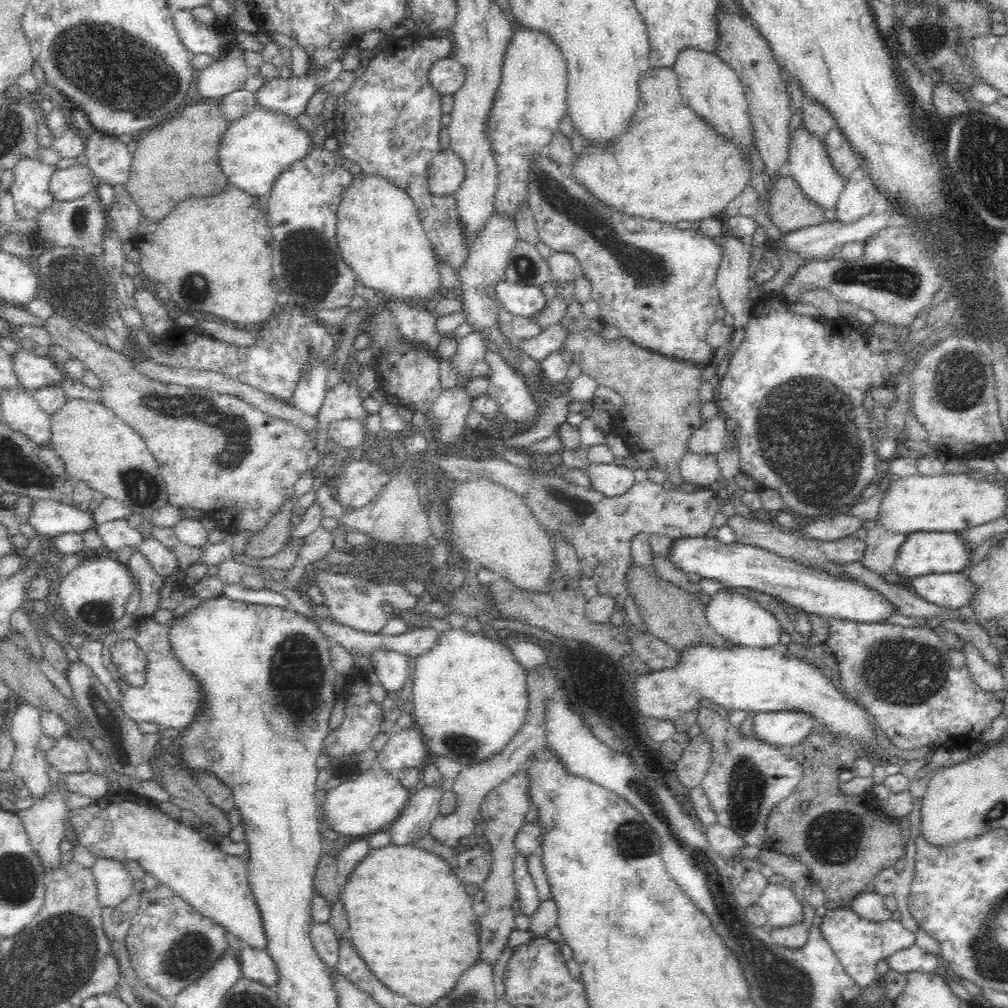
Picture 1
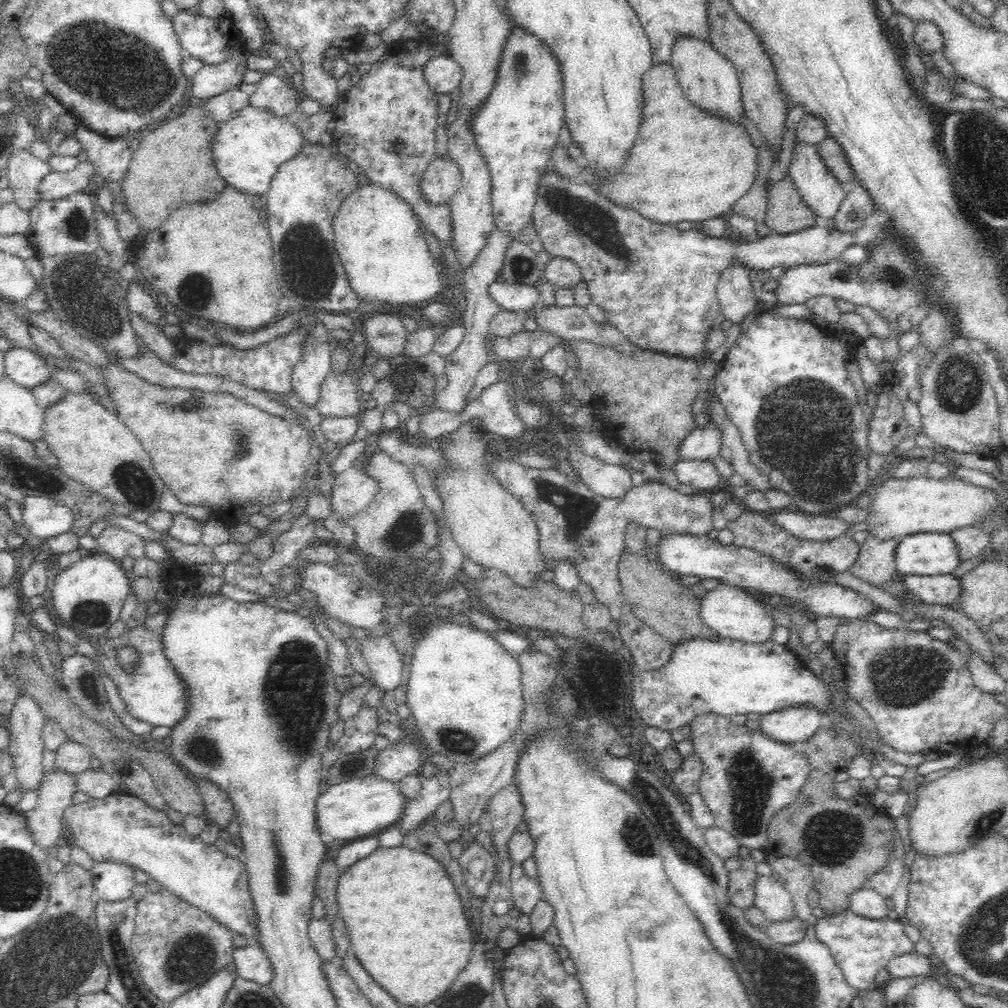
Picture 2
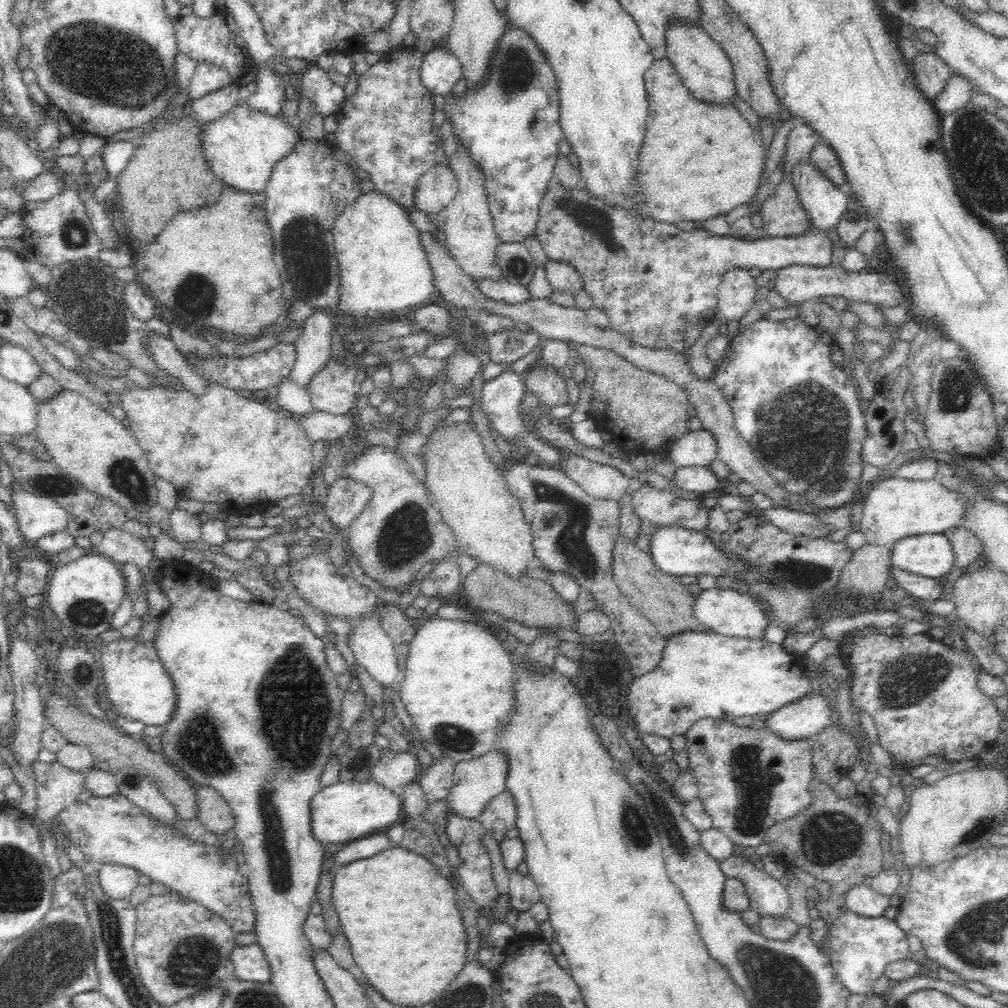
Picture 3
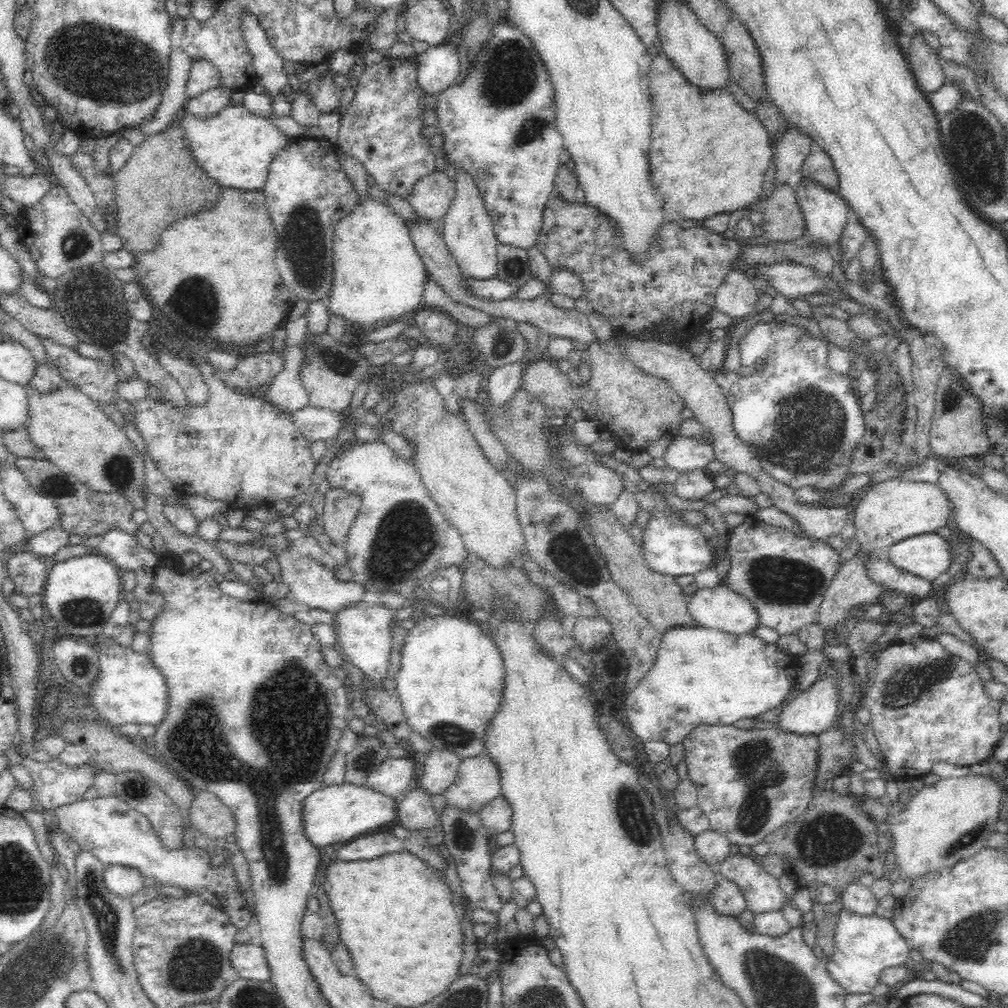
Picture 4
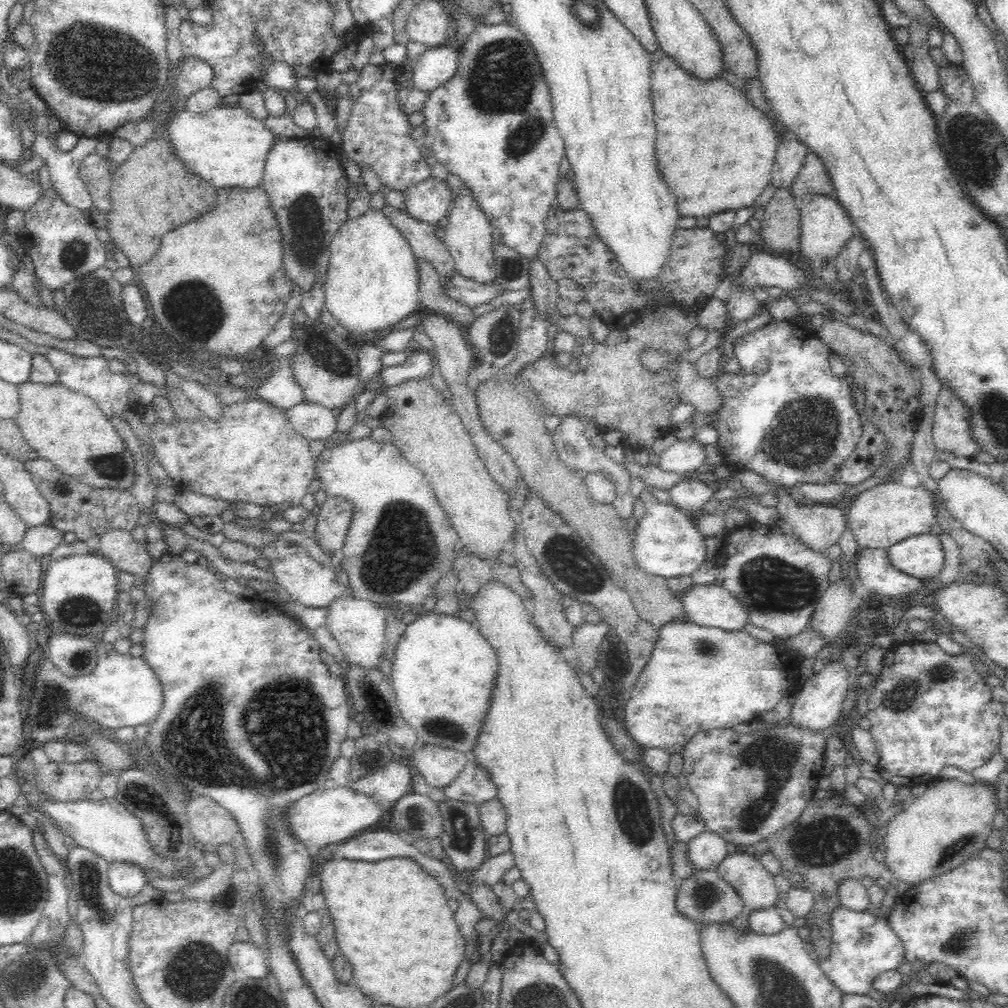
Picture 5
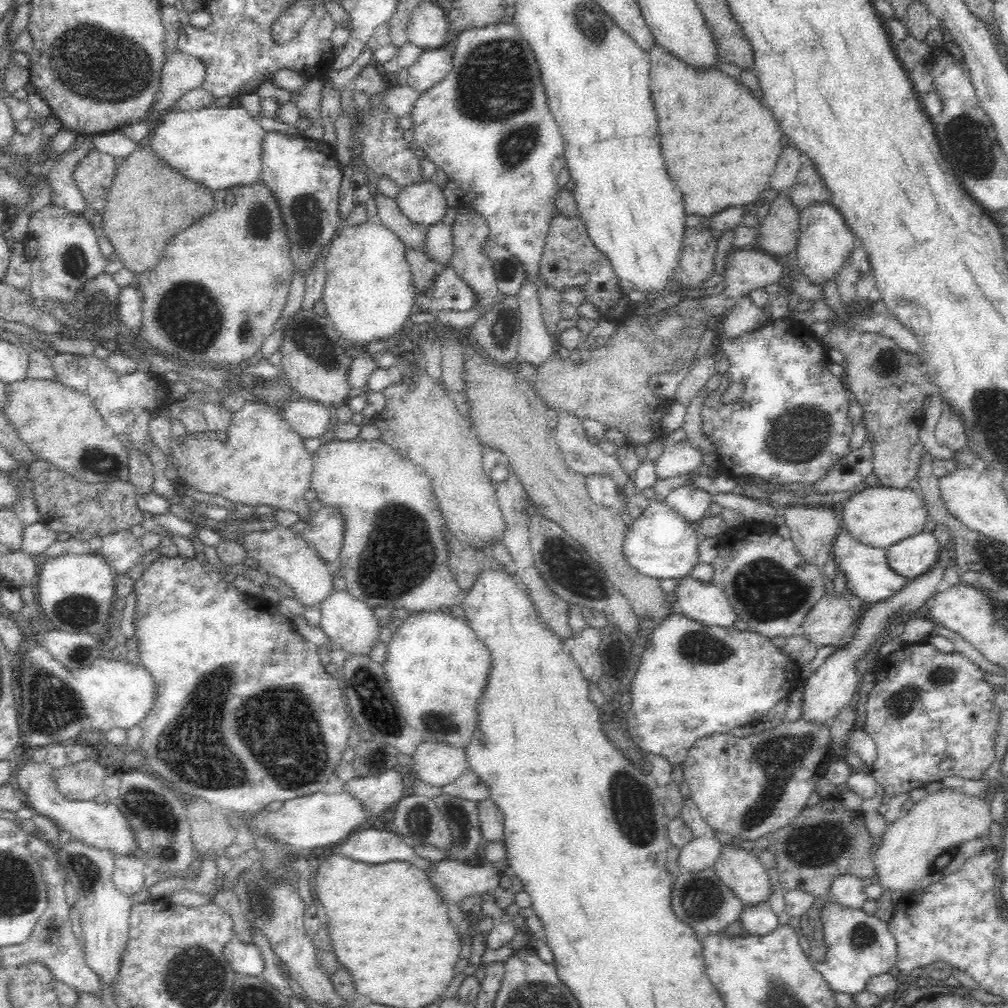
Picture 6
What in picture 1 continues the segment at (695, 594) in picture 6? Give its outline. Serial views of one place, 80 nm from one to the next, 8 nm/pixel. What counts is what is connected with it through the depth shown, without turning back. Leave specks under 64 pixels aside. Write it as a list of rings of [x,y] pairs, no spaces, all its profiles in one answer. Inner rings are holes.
[[[723,587],[710,597],[710,601],[706,604],[706,618],[716,634],[728,639],[734,645],[748,648],[772,648],[780,642],[782,626],[776,617],[756,601],[728,587]]]

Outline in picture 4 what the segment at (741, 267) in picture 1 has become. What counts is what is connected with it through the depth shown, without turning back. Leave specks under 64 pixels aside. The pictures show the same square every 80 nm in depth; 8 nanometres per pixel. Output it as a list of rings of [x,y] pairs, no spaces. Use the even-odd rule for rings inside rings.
[[[731,269],[715,297],[717,312],[737,321],[755,314],[759,292],[756,292],[752,281],[742,270]]]

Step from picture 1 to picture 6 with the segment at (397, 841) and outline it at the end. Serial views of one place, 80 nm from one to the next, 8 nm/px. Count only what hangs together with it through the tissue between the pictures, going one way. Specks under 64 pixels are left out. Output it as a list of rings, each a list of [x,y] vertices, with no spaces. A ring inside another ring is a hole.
[[[423,741],[411,758],[418,778],[432,786],[450,784],[469,769],[464,749],[440,742]]]

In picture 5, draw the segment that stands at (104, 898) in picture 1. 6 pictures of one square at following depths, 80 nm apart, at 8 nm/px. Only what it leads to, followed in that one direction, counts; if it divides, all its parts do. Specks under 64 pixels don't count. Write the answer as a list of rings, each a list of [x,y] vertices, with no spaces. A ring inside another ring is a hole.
[[[124,862],[110,863],[107,877],[111,889],[124,898],[130,898],[142,892],[147,883],[146,872],[143,868]]]

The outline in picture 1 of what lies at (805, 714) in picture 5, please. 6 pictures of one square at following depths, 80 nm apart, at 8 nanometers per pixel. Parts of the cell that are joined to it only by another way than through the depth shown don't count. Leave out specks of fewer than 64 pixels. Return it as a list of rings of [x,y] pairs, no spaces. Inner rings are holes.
[[[758,712],[751,716],[754,739],[781,750],[802,742],[815,726],[808,715],[800,712]]]

